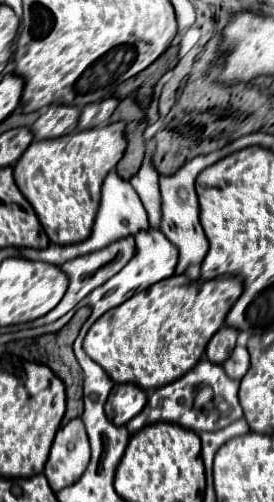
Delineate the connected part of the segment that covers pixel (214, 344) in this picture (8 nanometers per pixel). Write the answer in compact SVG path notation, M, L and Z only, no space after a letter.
M222 327L208 343L206 347L206 359L210 359L210 363L216 363L216 365L222 365L228 355L232 353L234 345L236 345L236 337L238 337L238 331L234 331L232 327Z

